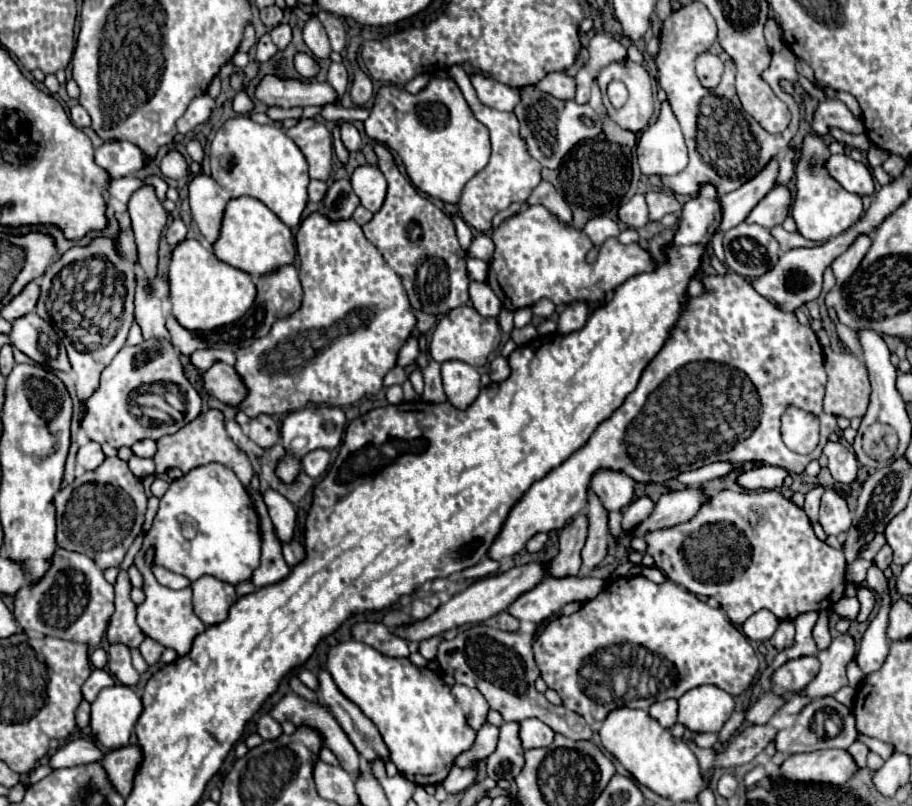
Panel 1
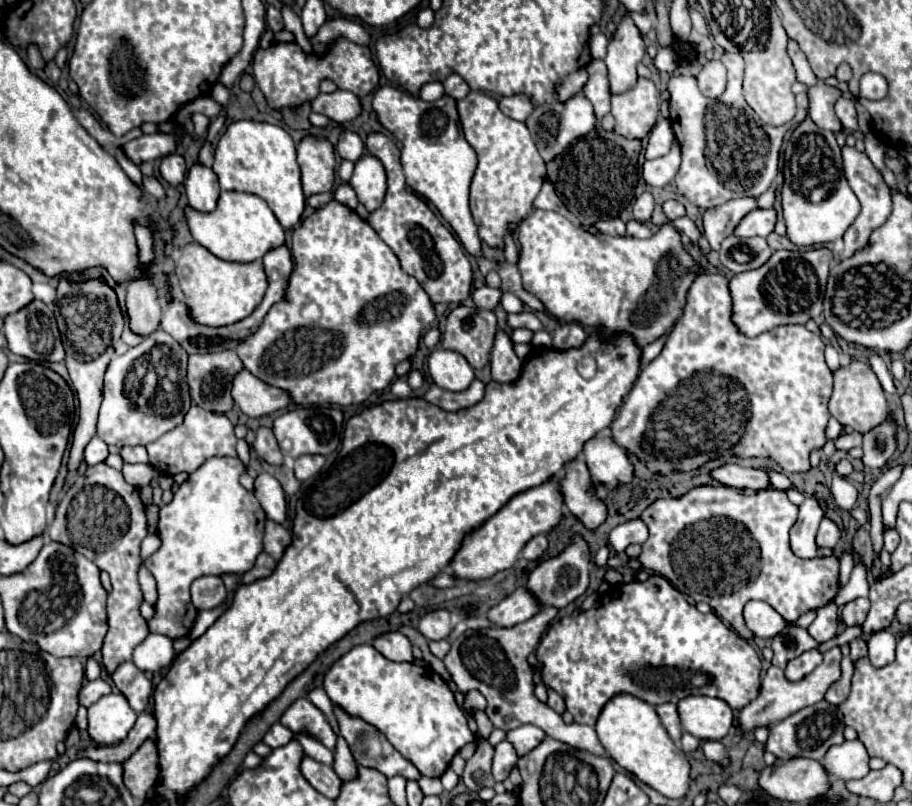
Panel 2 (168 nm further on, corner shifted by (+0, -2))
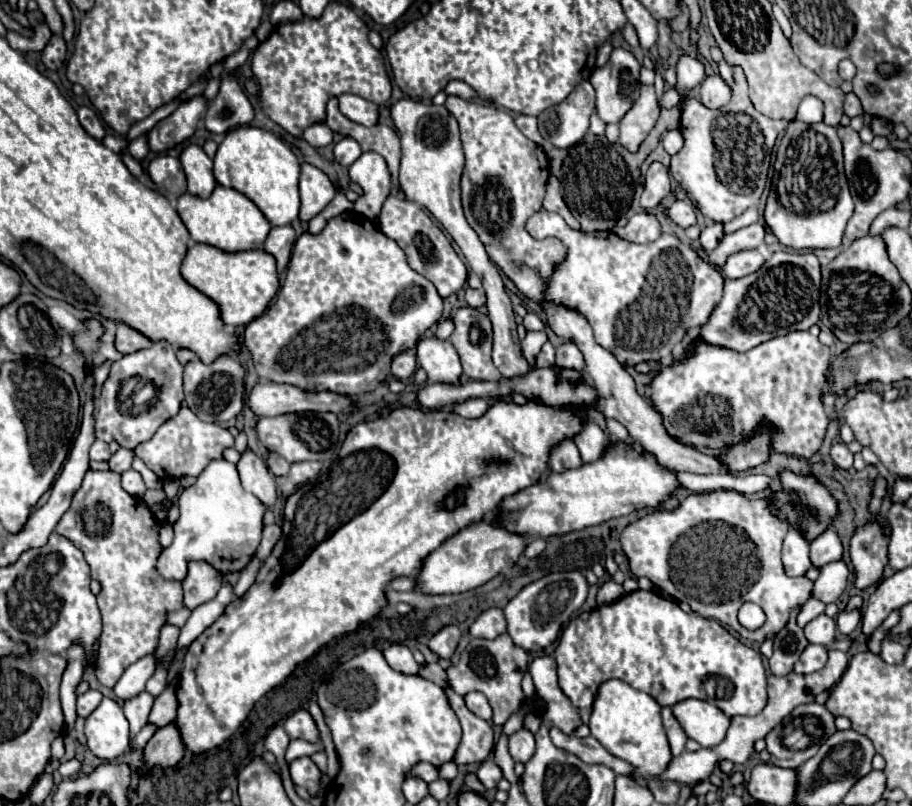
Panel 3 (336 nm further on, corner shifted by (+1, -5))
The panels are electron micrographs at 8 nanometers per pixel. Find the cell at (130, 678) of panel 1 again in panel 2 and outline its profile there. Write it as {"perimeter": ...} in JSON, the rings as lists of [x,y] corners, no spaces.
{"perimeter":[[[131,661],[123,663],[123,667],[119,667],[111,679],[135,713],[141,713],[149,705],[153,685]]]}

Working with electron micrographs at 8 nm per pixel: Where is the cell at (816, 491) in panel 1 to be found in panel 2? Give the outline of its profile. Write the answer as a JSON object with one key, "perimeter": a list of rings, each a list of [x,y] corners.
{"perimeter":[[[805,497],[805,501],[799,505],[799,517],[789,531],[791,551],[797,557],[801,557],[801,559],[817,557],[815,535],[817,535],[817,529],[819,529],[819,523],[821,523],[823,515],[825,513],[819,507],[815,497]]]}

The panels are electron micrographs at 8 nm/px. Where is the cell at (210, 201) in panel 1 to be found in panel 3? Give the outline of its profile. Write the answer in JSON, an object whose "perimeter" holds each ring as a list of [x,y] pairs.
{"perimeter":[[[190,144],[180,154],[180,162],[188,178],[188,192],[198,198],[210,198],[216,188],[216,180],[212,172],[212,160],[206,156],[206,152],[200,146]]]}

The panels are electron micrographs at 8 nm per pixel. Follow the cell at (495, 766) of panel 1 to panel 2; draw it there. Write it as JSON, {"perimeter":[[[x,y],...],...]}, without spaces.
{"perimeter":[[[501,741],[495,747],[495,757],[493,757],[493,779],[495,781],[505,781],[511,773],[511,769],[517,765],[517,753],[511,747],[511,743]]]}

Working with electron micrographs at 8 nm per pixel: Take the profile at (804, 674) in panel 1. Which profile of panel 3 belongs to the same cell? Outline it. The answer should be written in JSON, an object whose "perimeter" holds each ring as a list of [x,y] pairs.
{"perimeter":[[[810,644],[800,660],[794,664],[794,672],[796,674],[810,674],[810,672],[816,672],[820,670],[824,664],[826,664],[826,658],[828,658],[828,650],[824,646],[816,646],[816,644]]]}

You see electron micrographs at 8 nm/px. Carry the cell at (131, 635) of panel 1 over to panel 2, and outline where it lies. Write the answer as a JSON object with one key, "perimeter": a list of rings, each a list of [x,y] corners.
{"perimeter":[[[105,463],[87,467],[87,471],[75,479],[73,487],[59,501],[53,521],[47,527],[47,535],[51,541],[69,545],[83,553],[111,577],[113,589],[107,597],[109,631],[101,649],[101,665],[107,675],[113,675],[113,671],[121,663],[129,661],[133,649],[149,635],[147,621],[139,611],[143,603],[143,593],[137,581],[137,571],[143,563],[139,549],[147,535],[147,515],[139,491],[123,479],[121,471]]]}

